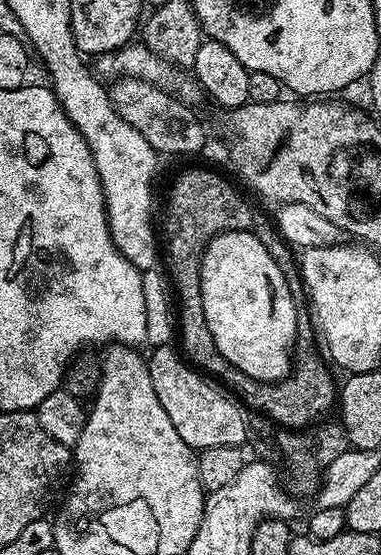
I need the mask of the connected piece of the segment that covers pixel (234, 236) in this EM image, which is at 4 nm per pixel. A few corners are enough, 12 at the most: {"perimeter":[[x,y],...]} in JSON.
{"perimeter":[[266,240],[201,259],[205,323],[237,371],[283,380],[301,309]]}

